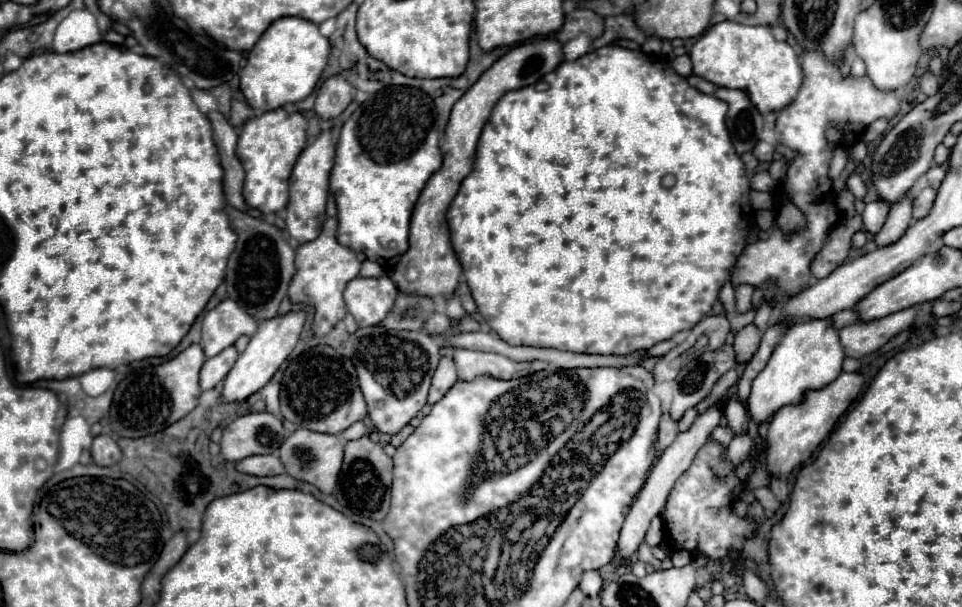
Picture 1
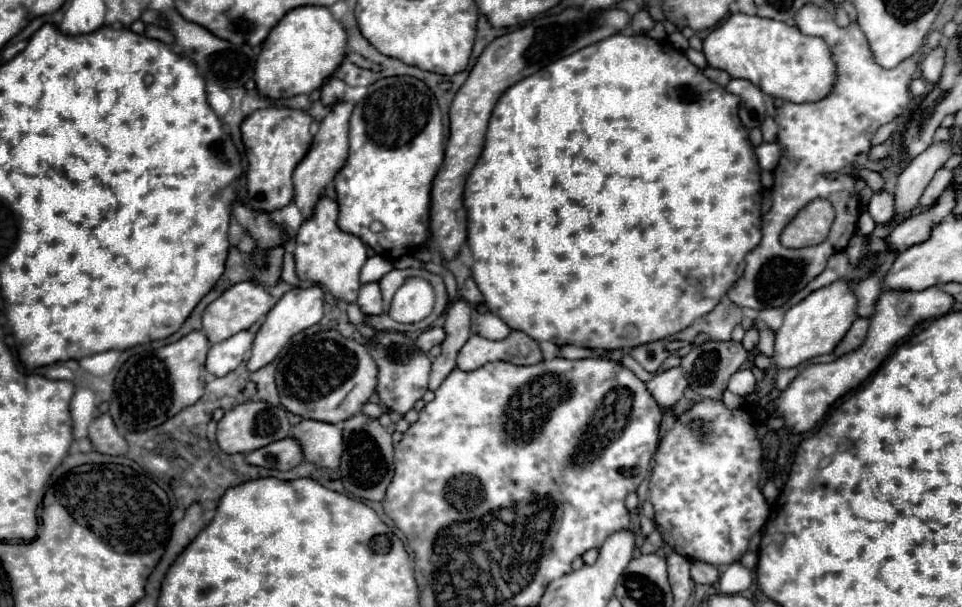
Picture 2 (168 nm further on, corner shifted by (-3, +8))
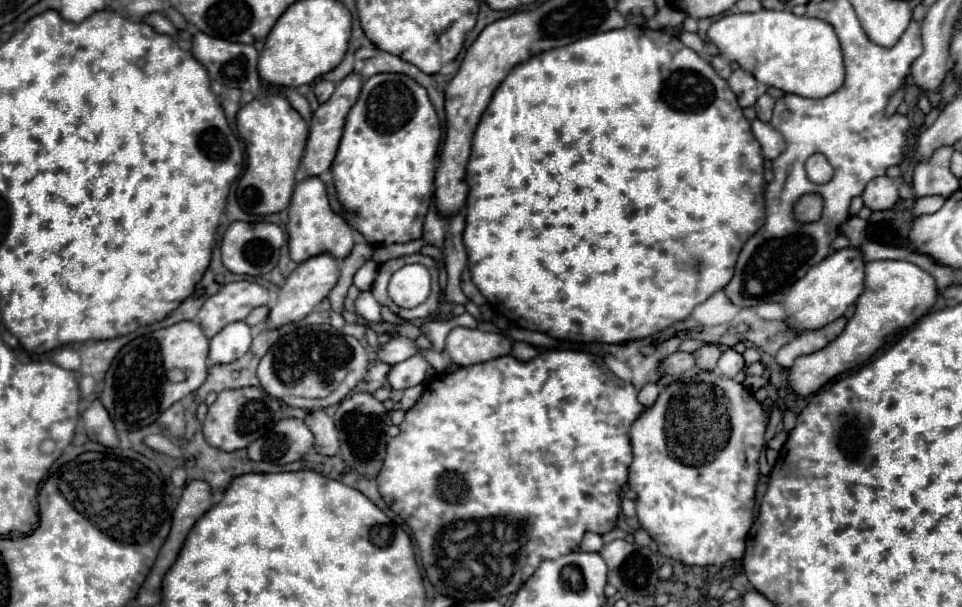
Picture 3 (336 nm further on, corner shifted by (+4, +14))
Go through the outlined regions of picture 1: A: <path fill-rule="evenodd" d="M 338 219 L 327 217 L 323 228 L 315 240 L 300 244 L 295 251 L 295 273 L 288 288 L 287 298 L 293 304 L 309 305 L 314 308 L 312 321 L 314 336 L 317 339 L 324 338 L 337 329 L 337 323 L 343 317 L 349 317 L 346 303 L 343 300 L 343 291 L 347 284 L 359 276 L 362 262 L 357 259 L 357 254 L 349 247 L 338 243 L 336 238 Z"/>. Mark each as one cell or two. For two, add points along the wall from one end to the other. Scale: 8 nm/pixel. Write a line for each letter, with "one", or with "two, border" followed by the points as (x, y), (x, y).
A: one

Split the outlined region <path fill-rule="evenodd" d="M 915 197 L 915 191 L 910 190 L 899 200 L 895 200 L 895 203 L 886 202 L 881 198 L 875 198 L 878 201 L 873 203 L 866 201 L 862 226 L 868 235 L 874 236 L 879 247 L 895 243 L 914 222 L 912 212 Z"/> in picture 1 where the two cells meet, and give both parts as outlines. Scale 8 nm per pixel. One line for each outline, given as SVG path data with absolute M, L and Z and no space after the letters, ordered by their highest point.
M910 190L900 197L899 200L895 200L895 203L890 203L891 207L885 224L881 231L874 235L874 241L879 247L895 243L896 240L903 236L907 227L914 222L912 212L915 197L915 191Z
M881 198L875 199L878 201L873 201L873 203L870 203L870 200L866 201L862 214L862 226L867 230L868 235L872 234L872 236L881 231L891 207L889 202Z

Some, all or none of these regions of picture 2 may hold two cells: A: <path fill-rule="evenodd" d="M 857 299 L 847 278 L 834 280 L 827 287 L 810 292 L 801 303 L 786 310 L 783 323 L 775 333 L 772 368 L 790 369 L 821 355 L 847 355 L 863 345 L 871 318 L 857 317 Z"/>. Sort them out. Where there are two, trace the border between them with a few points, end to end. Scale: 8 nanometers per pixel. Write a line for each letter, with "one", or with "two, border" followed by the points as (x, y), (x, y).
A: two, border (857, 317), (851, 323), (833, 352)

